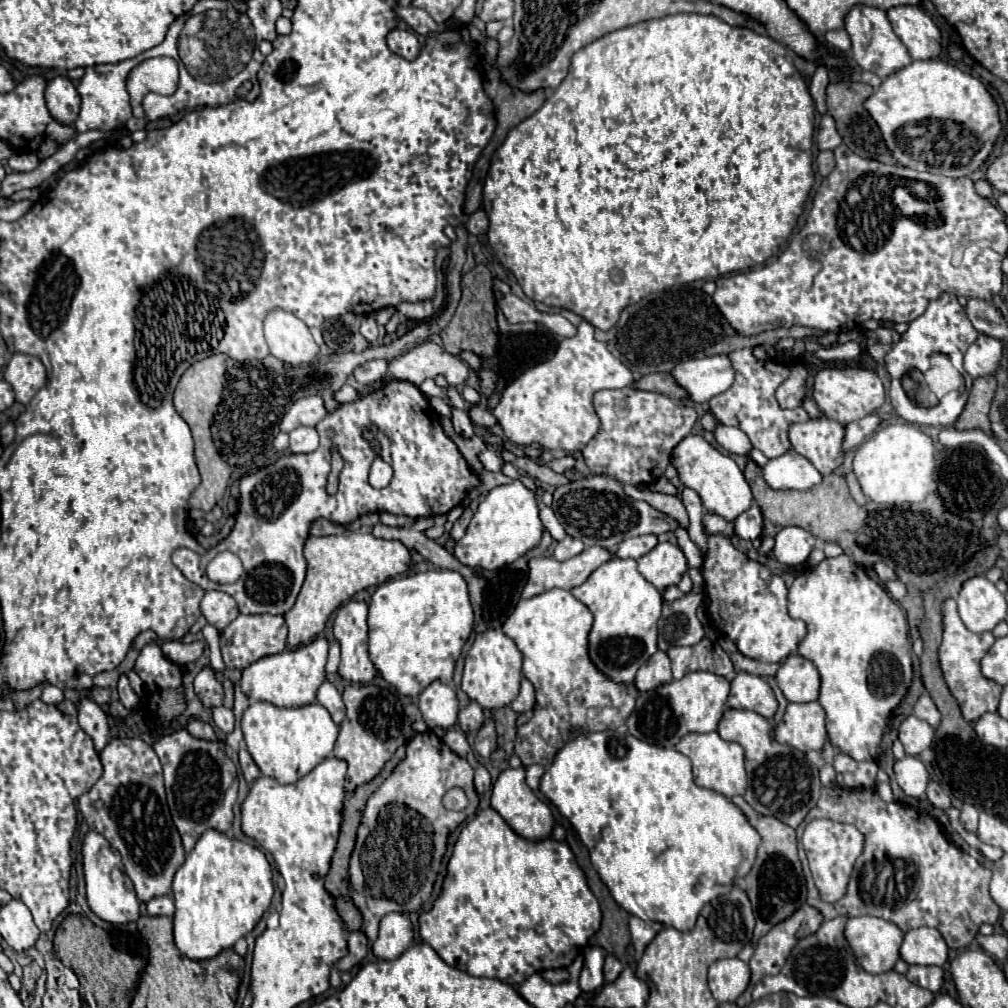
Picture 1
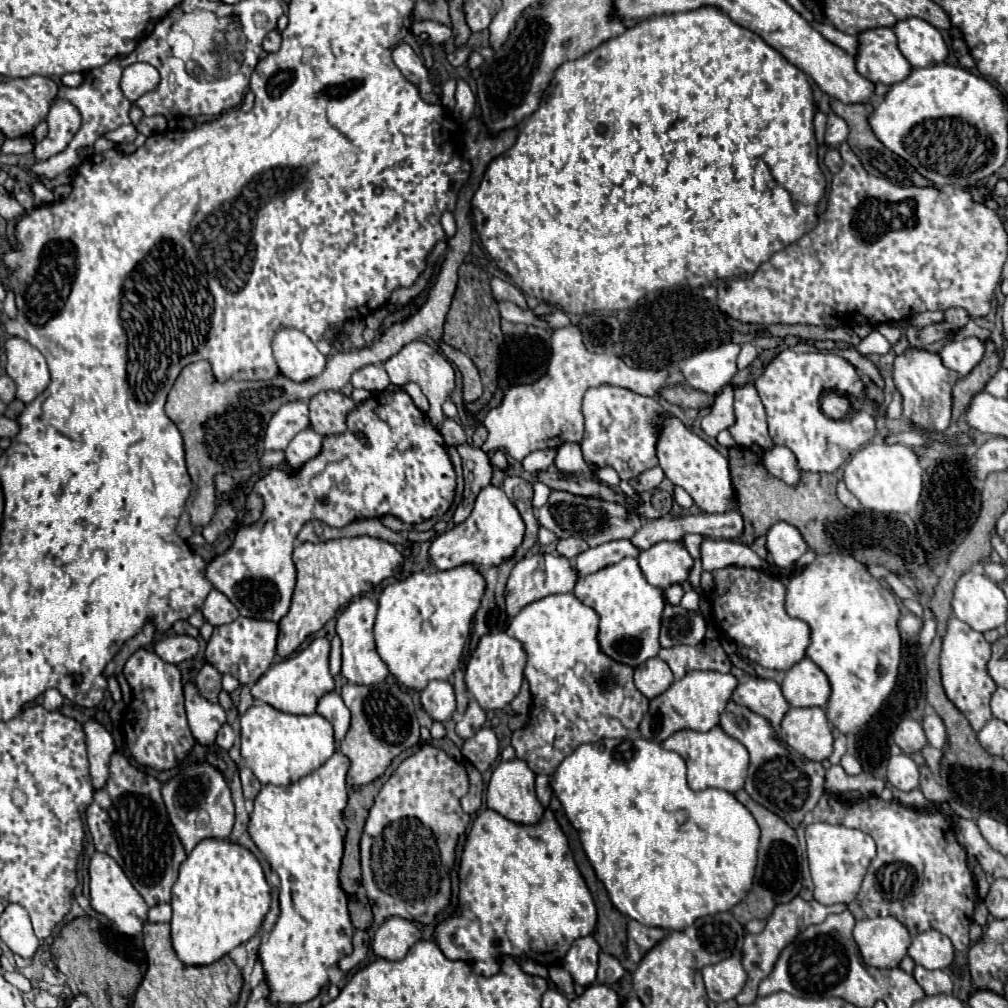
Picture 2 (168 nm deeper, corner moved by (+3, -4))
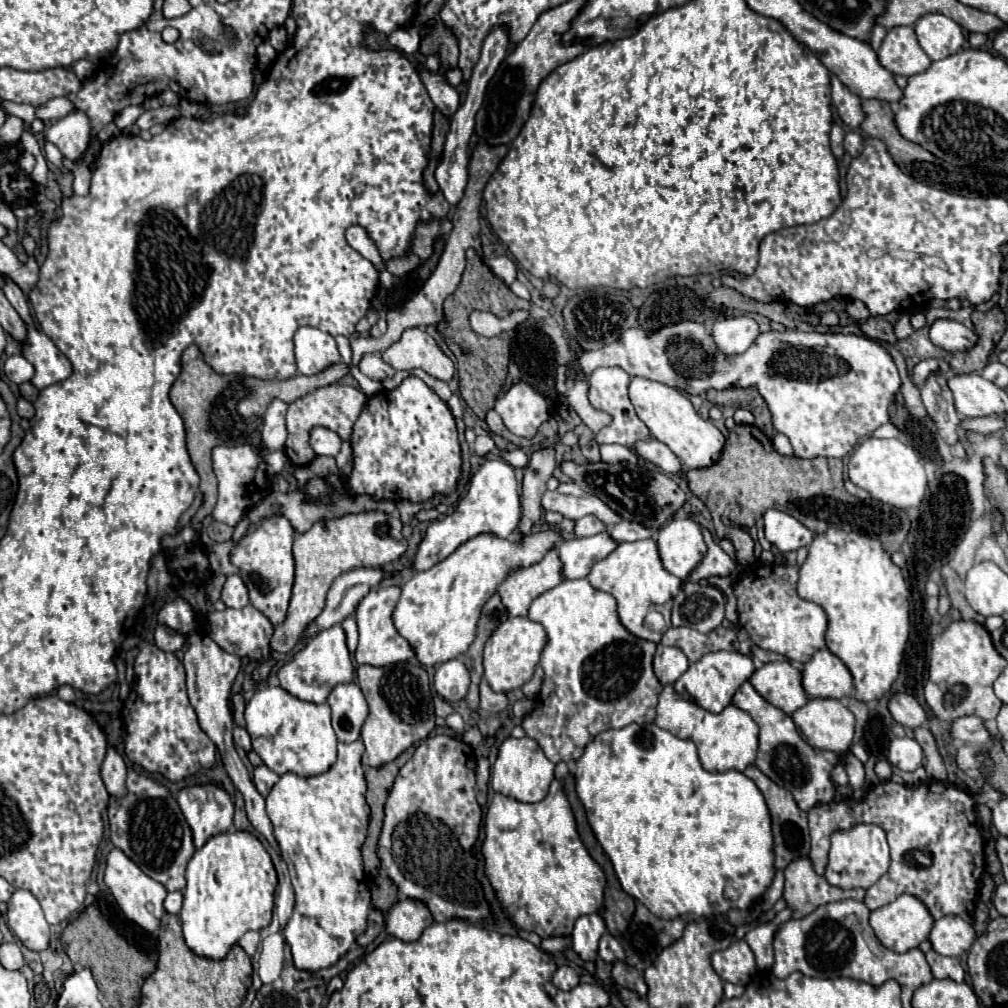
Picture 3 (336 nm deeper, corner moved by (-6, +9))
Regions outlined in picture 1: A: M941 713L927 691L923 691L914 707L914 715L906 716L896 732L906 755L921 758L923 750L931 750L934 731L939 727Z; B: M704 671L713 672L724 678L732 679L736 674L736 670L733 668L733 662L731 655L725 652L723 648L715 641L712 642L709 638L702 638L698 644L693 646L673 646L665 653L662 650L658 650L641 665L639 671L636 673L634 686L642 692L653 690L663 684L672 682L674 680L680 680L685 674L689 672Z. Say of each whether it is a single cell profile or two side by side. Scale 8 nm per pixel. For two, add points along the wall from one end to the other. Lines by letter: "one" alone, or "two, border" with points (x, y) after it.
A: two, border (913, 715), (924, 719), (935, 729)
B: two, border (667, 653), (671, 666), (671, 675), (674, 678)

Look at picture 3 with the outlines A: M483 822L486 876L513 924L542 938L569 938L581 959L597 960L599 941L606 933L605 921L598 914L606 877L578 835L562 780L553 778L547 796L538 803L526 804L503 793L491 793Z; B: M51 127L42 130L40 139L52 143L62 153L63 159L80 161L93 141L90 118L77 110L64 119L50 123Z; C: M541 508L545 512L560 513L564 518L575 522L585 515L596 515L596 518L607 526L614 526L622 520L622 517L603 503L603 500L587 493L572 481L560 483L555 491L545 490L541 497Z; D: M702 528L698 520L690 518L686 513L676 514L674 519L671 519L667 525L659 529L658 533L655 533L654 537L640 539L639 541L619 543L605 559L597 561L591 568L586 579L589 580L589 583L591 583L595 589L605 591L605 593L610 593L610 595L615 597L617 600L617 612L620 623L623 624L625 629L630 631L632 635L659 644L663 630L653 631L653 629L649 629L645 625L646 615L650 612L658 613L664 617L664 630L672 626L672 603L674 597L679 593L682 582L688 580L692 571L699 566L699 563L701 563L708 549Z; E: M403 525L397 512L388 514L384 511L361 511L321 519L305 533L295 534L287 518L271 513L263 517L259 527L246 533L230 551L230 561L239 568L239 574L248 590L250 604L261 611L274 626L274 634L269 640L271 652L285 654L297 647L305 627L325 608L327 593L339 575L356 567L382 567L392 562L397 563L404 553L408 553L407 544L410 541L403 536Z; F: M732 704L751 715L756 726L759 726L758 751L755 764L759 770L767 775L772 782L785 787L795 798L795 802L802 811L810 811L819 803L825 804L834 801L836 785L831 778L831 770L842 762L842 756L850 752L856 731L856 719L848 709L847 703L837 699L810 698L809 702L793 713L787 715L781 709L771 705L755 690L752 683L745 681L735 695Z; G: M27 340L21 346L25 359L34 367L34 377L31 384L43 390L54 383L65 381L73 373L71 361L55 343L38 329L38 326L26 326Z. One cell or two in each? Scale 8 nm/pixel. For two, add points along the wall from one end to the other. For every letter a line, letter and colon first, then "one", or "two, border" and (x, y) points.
A: two, border (597, 912), (581, 914), (574, 921), (569, 937)
B: one
C: one
D: two, border (654, 536), (662, 565), (682, 581)
E: two, border (295, 534), (291, 546), (294, 569), (290, 599), (285, 617), (274, 626)
F: two, border (790, 715), (797, 730), (807, 742), (812, 746), (823, 750), (831, 750), (841, 756)
G: one

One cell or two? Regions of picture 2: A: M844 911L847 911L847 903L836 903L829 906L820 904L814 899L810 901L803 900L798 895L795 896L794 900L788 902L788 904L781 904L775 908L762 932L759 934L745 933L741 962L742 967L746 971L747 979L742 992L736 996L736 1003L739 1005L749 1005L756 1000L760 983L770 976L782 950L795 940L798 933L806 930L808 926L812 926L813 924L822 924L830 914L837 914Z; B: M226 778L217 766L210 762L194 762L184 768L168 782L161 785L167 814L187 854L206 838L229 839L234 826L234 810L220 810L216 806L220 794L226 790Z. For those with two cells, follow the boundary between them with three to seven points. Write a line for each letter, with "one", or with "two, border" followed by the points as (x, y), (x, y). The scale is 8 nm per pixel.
A: one
B: one

